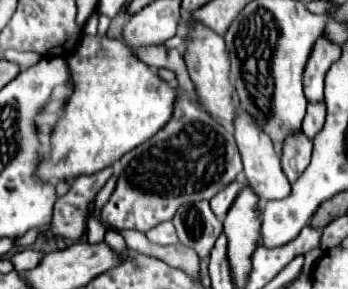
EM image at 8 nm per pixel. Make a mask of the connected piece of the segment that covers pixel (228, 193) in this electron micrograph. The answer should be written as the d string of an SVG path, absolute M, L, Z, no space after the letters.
M232 181L226 189L222 189L222 193L218 193L218 197L214 197L214 201L210 201L212 211L214 211L214 215L216 215L220 221L224 221L228 209L232 207L234 199L236 199L238 193L244 189L244 185L246 185L244 181Z

